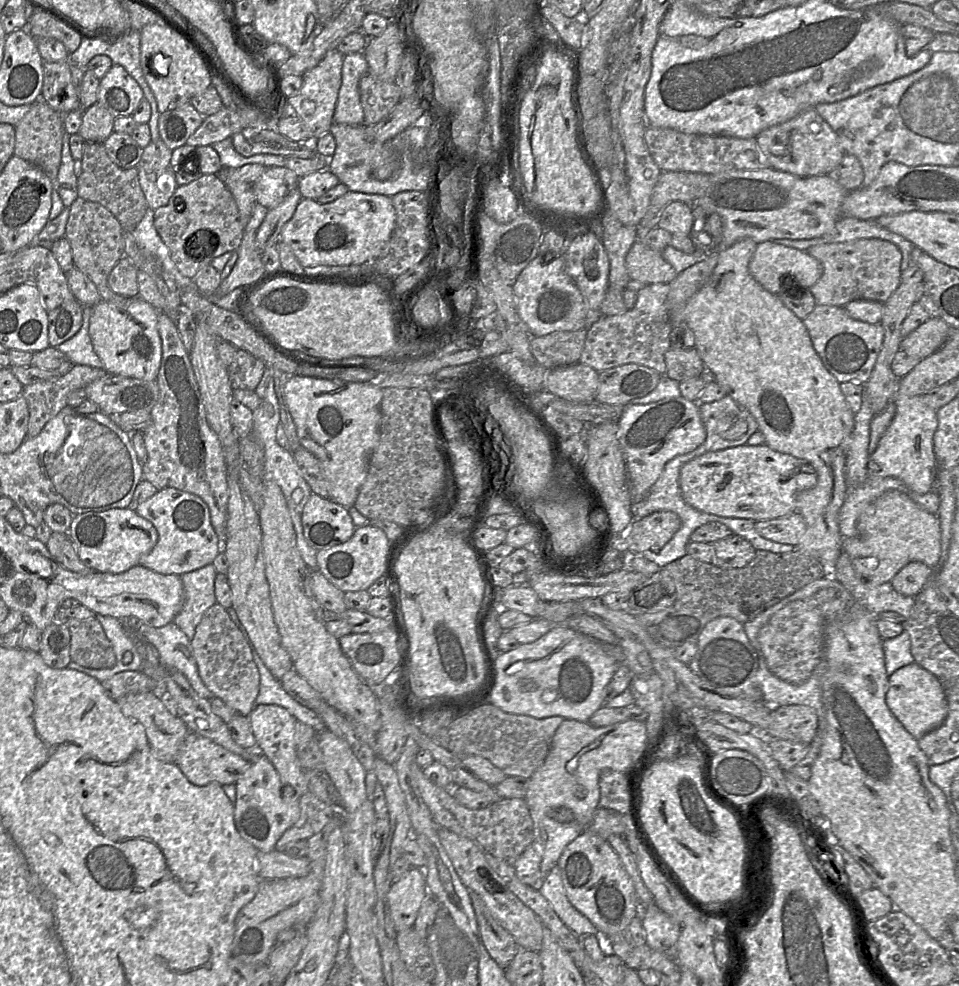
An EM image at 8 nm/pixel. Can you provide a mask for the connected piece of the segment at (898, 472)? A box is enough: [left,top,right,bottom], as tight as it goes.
[867,392,938,494]

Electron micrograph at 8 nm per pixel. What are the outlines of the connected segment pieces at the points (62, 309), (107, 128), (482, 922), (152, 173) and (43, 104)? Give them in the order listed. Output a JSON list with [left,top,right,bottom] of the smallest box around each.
[[48,300,83,348],[78,102,114,143],[468,891,521,967],[136,139,178,210],[14,95,64,182]]

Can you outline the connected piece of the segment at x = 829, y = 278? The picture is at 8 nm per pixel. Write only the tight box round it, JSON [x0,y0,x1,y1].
[807,239,902,307]

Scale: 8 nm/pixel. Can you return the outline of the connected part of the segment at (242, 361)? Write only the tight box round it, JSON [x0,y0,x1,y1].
[228,350,266,391]

